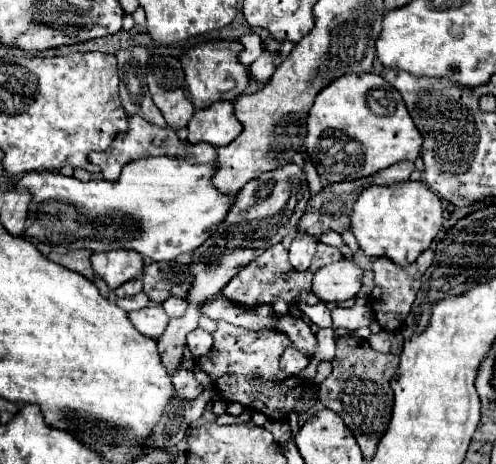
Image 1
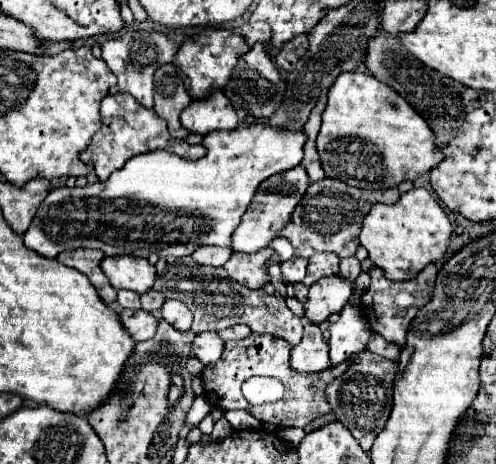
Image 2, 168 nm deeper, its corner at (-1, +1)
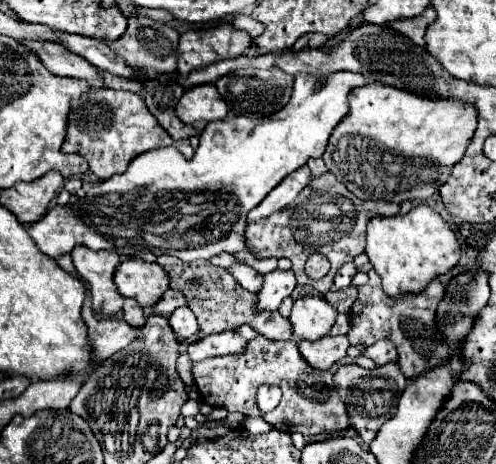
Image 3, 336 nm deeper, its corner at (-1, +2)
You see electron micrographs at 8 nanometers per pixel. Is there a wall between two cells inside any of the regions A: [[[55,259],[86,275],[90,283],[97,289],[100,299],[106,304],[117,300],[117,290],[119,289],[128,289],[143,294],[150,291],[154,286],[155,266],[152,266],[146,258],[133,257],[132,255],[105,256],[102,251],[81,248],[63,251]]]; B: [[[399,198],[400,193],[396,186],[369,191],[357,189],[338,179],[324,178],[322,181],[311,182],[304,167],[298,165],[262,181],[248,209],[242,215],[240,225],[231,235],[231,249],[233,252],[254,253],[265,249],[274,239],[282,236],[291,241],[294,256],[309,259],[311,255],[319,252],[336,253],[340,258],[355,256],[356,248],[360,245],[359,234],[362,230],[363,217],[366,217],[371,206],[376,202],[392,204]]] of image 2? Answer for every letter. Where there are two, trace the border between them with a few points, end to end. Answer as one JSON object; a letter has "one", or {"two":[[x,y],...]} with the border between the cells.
{"A":{"two":[[104,255],[99,263],[99,267],[109,282],[117,289]]},"B":{"two":[[311,182],[291,213],[288,223],[279,232],[280,235]]}}

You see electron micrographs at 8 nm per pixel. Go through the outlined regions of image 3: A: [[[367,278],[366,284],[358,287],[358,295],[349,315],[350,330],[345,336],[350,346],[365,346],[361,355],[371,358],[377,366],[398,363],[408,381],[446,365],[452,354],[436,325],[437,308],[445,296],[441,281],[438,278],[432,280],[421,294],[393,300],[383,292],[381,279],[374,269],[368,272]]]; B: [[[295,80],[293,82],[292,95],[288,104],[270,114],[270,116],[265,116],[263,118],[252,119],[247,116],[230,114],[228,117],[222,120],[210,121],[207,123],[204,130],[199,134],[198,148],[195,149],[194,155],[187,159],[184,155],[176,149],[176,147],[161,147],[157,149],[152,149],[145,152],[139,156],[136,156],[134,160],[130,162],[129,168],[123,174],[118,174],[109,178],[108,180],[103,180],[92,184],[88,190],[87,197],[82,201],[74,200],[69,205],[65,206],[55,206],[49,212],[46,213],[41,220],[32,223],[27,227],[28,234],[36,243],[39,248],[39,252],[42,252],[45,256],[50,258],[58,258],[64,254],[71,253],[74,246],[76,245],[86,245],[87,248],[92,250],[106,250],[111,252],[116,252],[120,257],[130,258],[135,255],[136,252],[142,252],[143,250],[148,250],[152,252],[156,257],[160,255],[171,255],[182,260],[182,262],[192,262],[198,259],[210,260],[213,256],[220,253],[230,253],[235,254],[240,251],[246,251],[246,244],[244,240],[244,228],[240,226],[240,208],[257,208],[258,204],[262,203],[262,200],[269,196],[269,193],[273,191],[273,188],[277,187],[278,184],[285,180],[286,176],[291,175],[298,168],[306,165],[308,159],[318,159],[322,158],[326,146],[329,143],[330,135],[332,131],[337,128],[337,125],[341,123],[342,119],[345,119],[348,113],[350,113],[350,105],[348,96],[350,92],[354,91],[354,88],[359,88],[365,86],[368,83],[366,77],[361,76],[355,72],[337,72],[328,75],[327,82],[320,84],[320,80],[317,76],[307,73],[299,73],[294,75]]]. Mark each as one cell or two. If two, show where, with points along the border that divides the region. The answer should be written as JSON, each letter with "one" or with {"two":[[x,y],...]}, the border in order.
{"A":{"two":[[365,347],[373,341],[383,338],[389,339],[395,348],[398,357],[397,362]]},"B":"one"}

